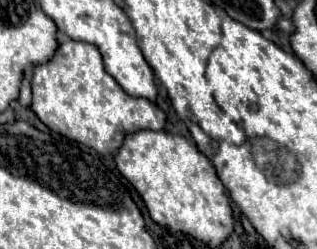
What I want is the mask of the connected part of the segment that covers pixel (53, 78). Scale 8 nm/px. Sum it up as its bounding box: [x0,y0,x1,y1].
[31,39,165,153]

